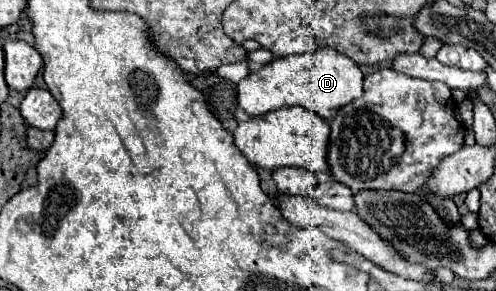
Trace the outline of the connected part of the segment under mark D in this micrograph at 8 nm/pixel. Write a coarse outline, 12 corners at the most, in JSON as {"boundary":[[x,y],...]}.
{"boundary":[[321,48],[275,58],[237,88],[259,116],[305,106],[331,122],[363,94],[351,58]]}

